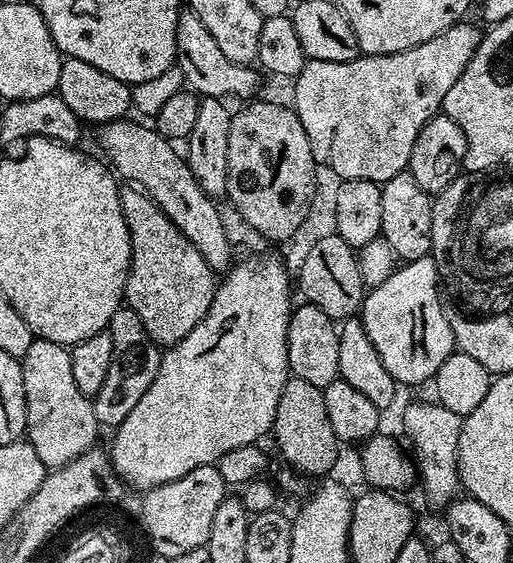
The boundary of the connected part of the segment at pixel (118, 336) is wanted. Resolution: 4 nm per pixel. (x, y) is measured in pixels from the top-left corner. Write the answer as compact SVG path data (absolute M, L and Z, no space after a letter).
M123 305L116 313L112 313L108 330L112 337L112 365L108 369L108 377L104 380L100 393L92 397L92 402L96 421L103 428L117 429L124 421L124 417L132 413L140 397L148 393L148 385L152 385L160 369L162 351L158 344L152 341L152 337L148 337L144 329L144 321L140 321L140 317L136 317L134 310L128 306Z

